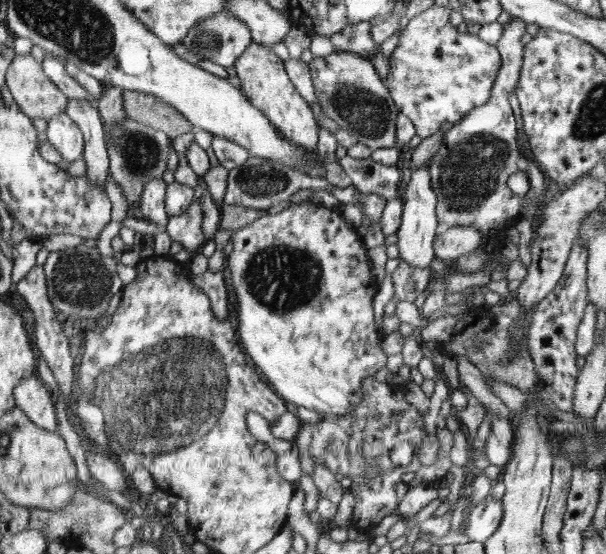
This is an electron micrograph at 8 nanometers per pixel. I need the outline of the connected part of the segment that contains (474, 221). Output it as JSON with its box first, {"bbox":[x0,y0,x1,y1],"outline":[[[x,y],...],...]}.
{"bbox":[428,18,544,274],"outline":[[[510,18],[503,25],[502,37],[496,43],[500,52],[501,66],[493,83],[491,96],[484,105],[475,107],[452,128],[445,132],[441,148],[428,161],[431,188],[437,195],[437,220],[448,227],[470,226],[483,233],[478,250],[466,254],[456,261],[453,273],[472,274],[492,263],[492,258],[500,257],[504,241],[508,239],[506,231],[515,225],[521,215],[524,197],[510,190],[510,175],[524,171],[528,176],[528,196],[537,198],[544,188],[543,171],[538,165],[519,152],[520,133],[516,129],[514,111],[510,106],[510,93],[515,93],[523,64],[522,35],[527,23],[518,18]]]}

